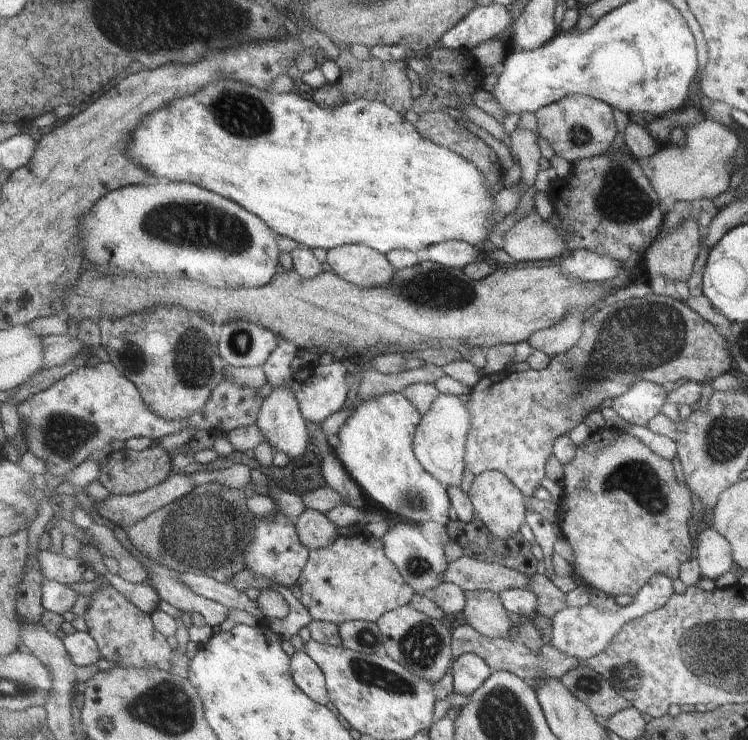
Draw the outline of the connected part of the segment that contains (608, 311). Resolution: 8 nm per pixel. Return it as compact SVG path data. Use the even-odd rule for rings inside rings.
M649 293L641 298L632 297L623 301L617 301L612 305L600 304L596 309L592 309L589 314L586 315L585 320L582 322L582 333L579 340L563 354L552 357L550 365L546 369L540 371L529 369L523 372L511 372L507 370L501 374L486 375L472 390L471 402L466 404L472 418L472 427L466 442L466 468L473 473L475 477L487 471L504 472L523 491L526 497L541 495L541 480L545 478L547 460L549 460L551 454L554 454L555 441L559 436L566 435L576 424L581 423L582 418L589 412L599 410L599 405L605 398L614 399L616 396L622 395L632 382L639 379L651 381L662 387L670 386L673 382L679 382L679 380L699 382L702 384L704 381L727 373L729 366L731 366L732 358L728 355L726 348L727 344L724 337L717 333L717 330L711 323L705 321L698 313L690 310L685 302L672 299L669 296Z

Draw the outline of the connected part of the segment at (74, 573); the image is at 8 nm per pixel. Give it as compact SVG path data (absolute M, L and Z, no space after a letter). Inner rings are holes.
M41 551L38 559L46 578L61 582L61 584L73 584L82 582L85 576L85 566L79 558L69 559L61 553Z

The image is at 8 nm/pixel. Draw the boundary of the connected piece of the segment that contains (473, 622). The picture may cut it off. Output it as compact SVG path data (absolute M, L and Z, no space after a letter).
M490 590L466 591L467 606L463 616L467 623L489 638L509 638L512 622L501 597Z

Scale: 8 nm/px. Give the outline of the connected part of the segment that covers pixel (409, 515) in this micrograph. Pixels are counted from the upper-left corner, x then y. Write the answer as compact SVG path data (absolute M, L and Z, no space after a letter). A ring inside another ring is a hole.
M388 392L384 395L359 403L354 413L345 421L337 435L340 445L334 451L341 459L345 468L358 482L367 498L375 500L387 512L393 512L402 520L421 524L428 520L449 524L449 510L451 510L451 497L446 486L429 474L415 454L413 445L417 427L424 416L419 409L403 394Z

